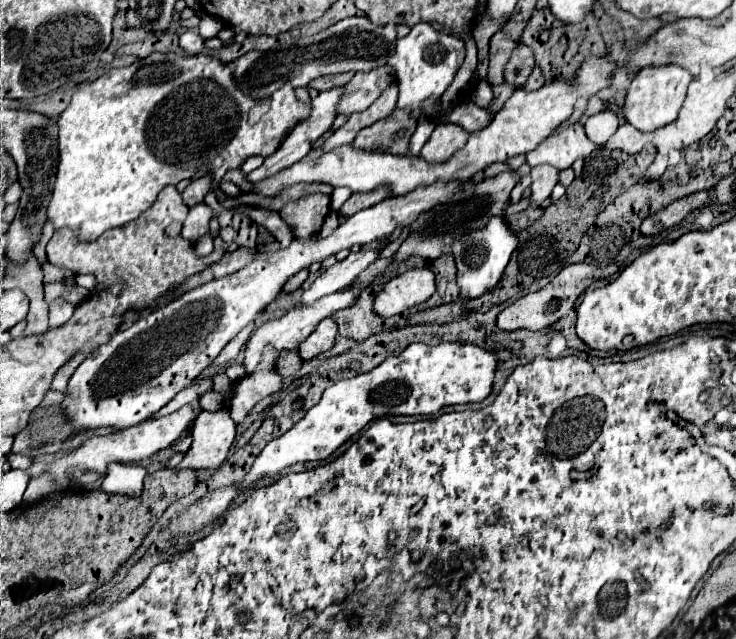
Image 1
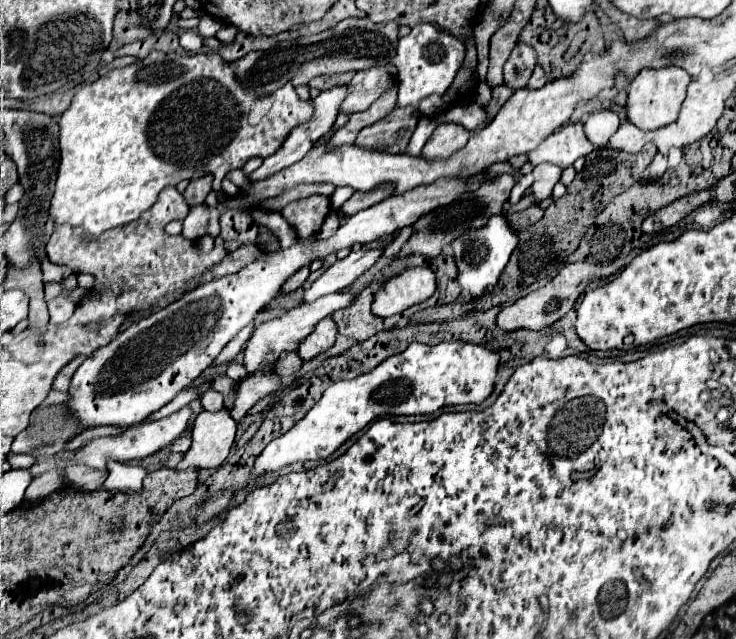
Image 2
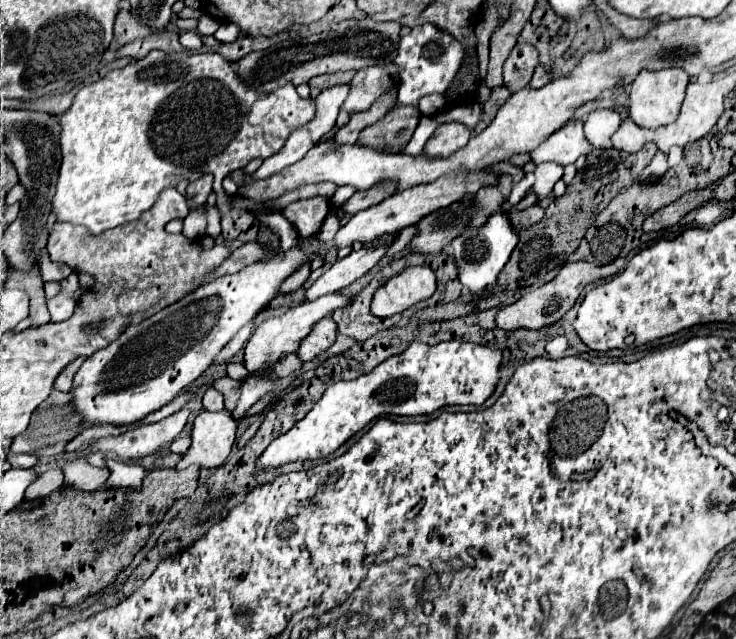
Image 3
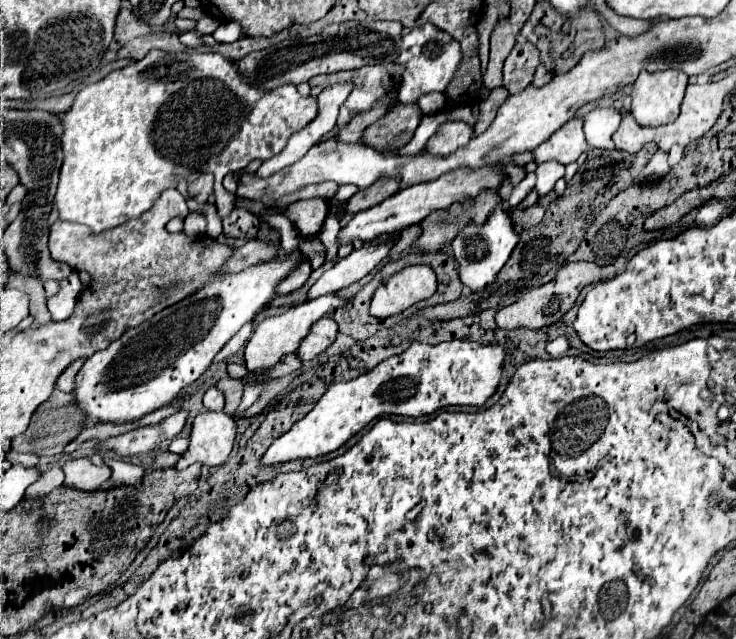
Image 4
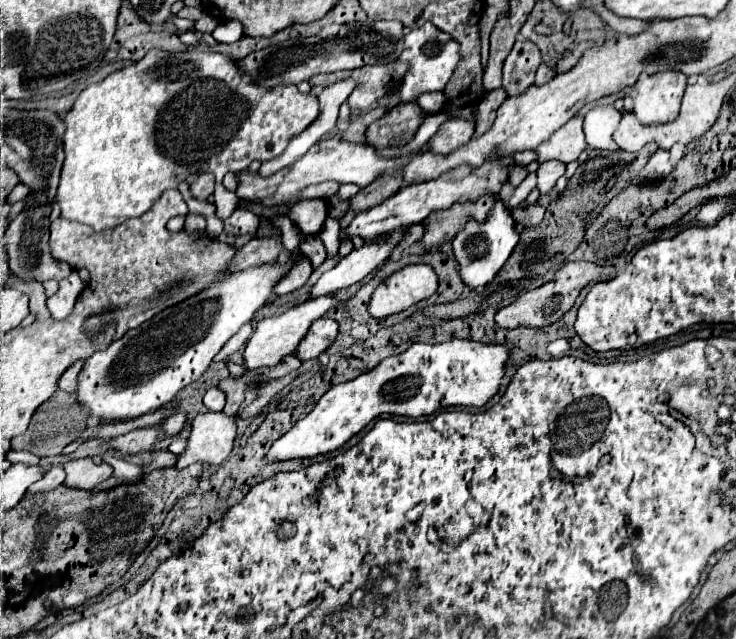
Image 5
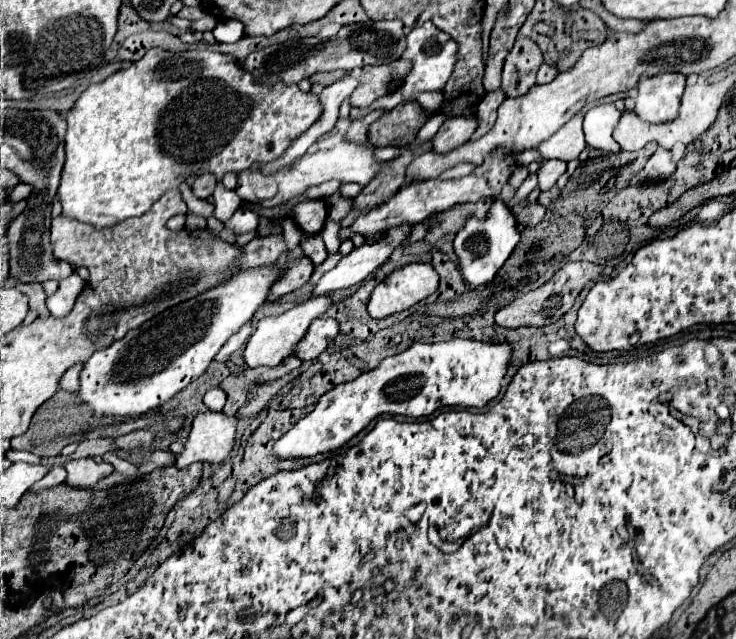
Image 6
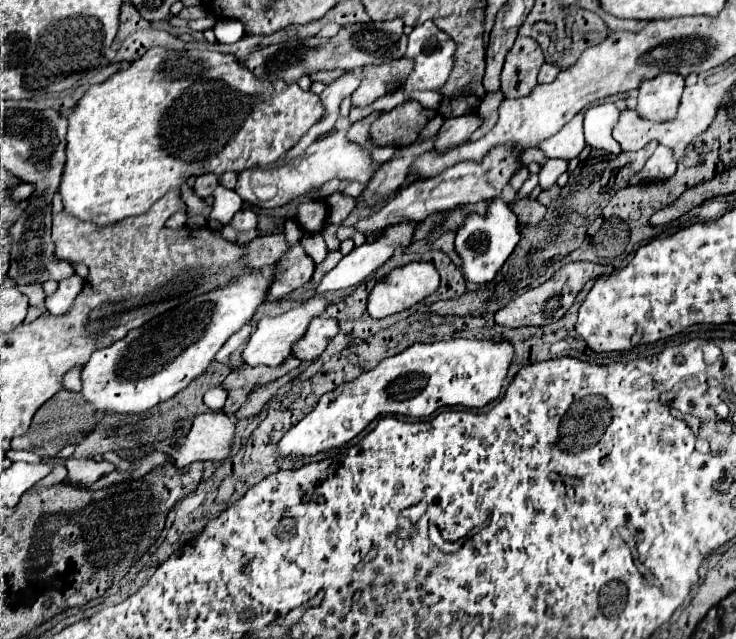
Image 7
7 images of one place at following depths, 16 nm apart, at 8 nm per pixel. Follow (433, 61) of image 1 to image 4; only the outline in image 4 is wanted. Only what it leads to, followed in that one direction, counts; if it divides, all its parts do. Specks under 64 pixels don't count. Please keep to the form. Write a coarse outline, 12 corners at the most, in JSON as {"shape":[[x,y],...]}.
{"shape":[[434,24],[412,28],[394,62],[400,104],[446,90],[460,44]]}

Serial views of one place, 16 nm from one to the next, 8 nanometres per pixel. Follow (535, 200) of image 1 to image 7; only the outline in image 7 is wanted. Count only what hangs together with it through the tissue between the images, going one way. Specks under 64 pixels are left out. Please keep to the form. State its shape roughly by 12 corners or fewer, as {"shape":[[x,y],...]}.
{"shape":[[548,160],[538,172],[538,184],[548,190],[566,172],[568,162]]}

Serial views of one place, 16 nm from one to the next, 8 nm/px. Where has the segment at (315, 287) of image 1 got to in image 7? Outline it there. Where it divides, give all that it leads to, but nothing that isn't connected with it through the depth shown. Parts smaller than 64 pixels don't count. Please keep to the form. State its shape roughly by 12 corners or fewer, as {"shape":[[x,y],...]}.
{"shape":[[412,222],[384,230],[324,274],[316,294],[360,284],[410,242]]}

